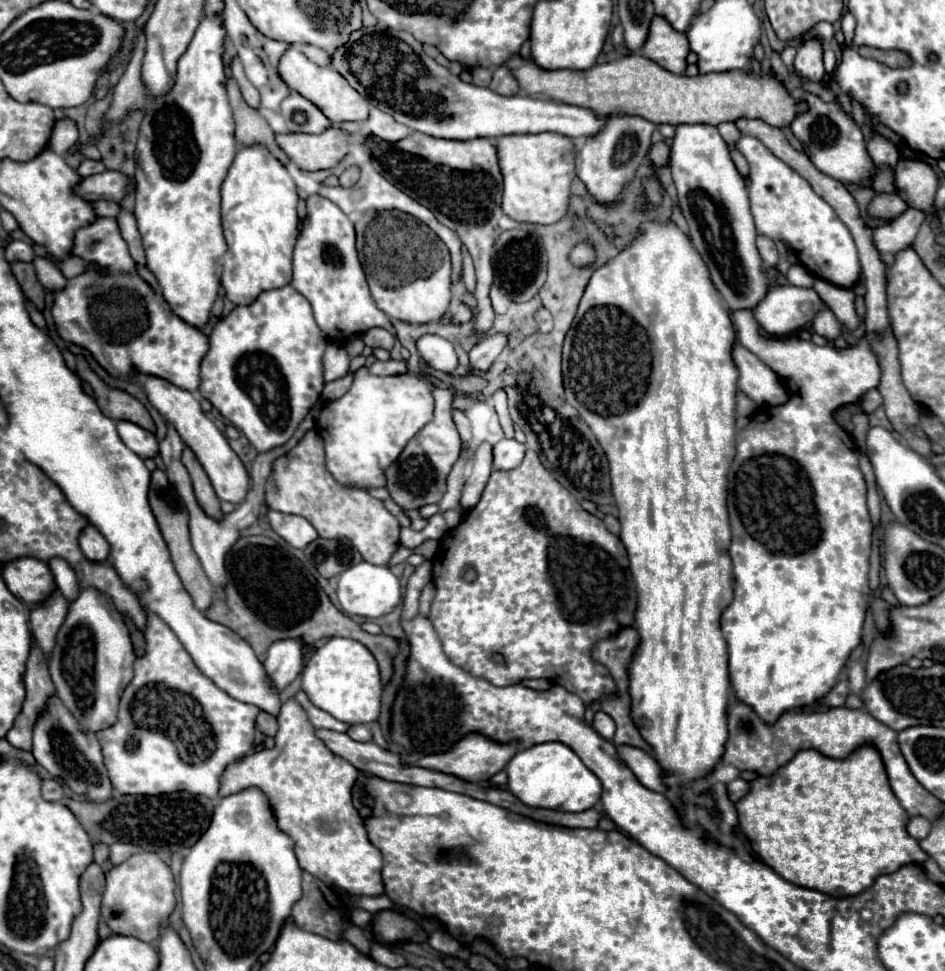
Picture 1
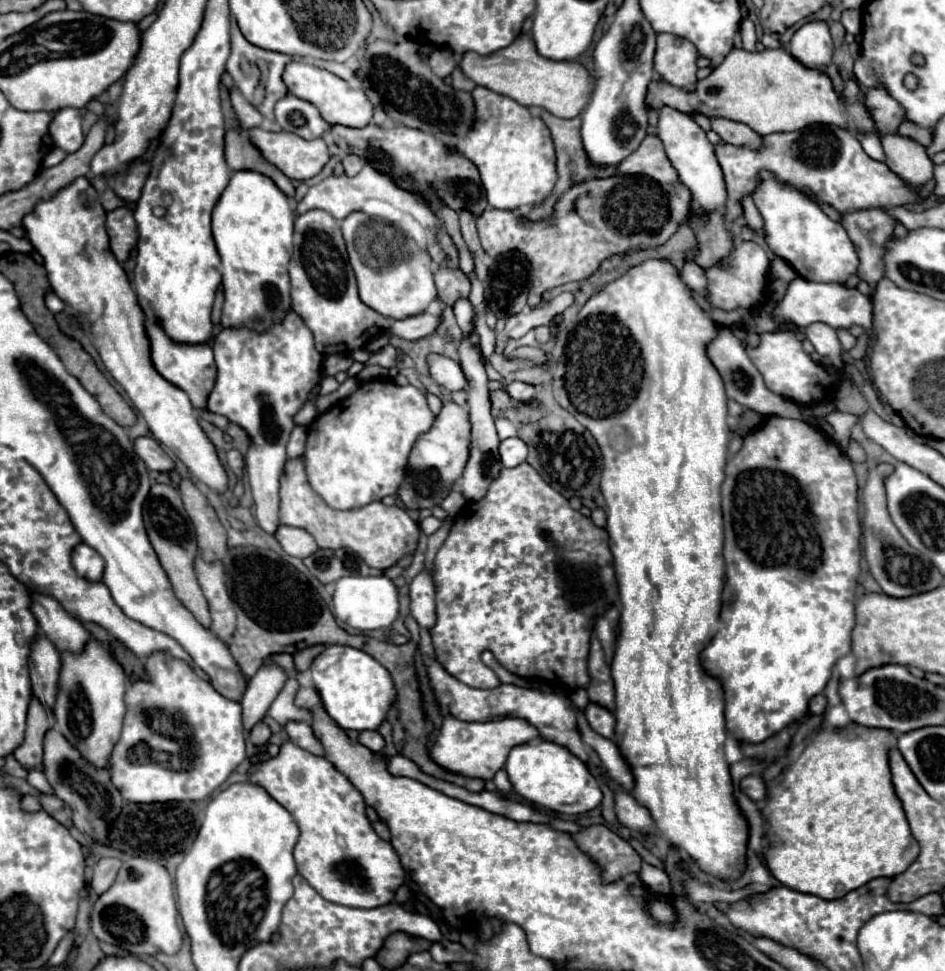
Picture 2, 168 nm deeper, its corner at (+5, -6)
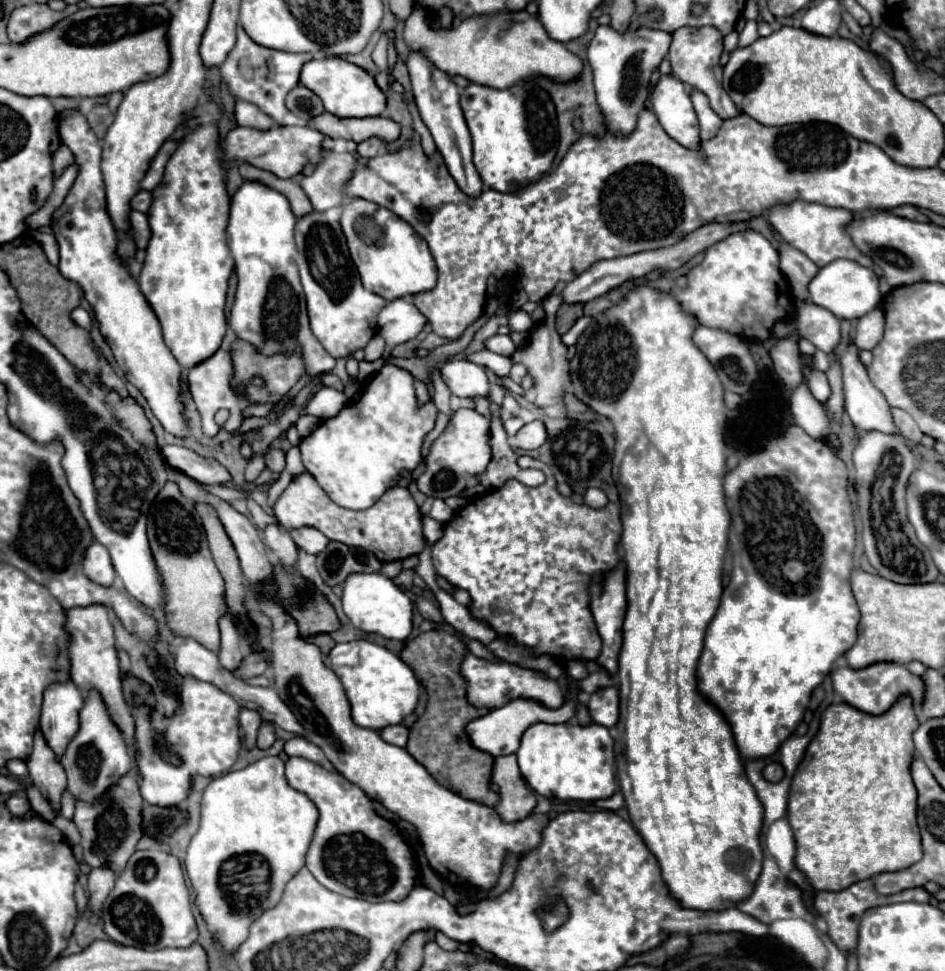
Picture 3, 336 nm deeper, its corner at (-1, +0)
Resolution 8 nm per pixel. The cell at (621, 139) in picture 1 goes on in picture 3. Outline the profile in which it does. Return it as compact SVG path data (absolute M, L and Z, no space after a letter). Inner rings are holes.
M600 25L588 47L588 61L594 71L594 87L602 113L606 115L606 129L614 135L628 135L636 127L636 117L644 109L650 91L650 75L666 57L672 35L656 29L638 29L634 33L618 33Z

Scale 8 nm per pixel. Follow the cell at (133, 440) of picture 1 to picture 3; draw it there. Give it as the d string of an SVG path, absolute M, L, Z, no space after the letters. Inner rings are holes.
M164 445L162 453L166 457L166 461L184 471L186 475L190 475L192 479L206 483L206 485L224 485L228 481L232 481L228 469L218 463L212 457L202 457L198 453L194 453L188 447L180 447L180 445Z

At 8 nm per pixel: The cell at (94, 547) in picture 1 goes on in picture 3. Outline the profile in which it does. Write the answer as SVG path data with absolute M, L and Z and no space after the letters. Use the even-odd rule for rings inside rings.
M94 541L88 547L84 557L84 575L104 587L112 587L116 583L116 571L112 569L110 553L108 549L104 549L104 545Z

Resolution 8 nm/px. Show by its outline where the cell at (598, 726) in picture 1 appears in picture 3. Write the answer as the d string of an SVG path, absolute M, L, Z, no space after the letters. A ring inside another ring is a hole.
M604 687L592 693L588 701L588 711L594 723L600 723L604 727L614 727L618 721L618 689Z

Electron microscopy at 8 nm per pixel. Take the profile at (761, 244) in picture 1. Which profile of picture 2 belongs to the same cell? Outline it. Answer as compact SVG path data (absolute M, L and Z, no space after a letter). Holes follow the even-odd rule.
M754 241L738 243L736 249L732 251L732 257L726 263L722 263L722 267L712 267L706 271L708 301L712 303L712 307L724 309L724 311L732 311L738 307L754 307L764 297L768 269L770 269L770 259L758 243L754 243Z

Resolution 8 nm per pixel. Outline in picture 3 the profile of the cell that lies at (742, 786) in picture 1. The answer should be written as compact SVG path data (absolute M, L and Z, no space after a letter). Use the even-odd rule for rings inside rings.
M770 761L770 763L764 767L764 777L766 777L768 781L772 781L772 783L778 783L778 781L784 777L784 767L782 767L782 763Z

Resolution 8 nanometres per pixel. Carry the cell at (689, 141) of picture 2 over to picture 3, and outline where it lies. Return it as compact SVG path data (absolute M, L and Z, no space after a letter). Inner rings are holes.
M660 75L650 91L652 111L664 131L684 147L698 147L698 119L688 95L688 87L674 75Z

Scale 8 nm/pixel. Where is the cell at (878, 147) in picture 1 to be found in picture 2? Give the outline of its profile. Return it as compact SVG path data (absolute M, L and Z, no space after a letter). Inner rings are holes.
M866 89L864 105L870 111L878 135L894 135L902 123L902 107L884 89Z

